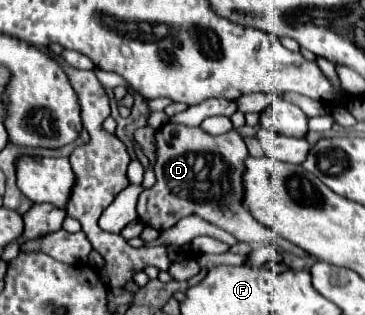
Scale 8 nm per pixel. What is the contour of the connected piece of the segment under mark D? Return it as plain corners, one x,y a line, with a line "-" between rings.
168,122
158,130
156,140
158,140
158,162
154,166
156,184
152,188
144,190
138,198
138,220
144,226
150,226
160,232
160,230
172,228
180,218
194,214
230,234
234,234
240,242
272,242
276,248
286,250
294,256
308,256
304,250
300,250
292,242
278,238
276,234
272,234
272,230
268,230
260,222
256,222
248,214
248,210
242,206
242,192
244,192
242,174
244,174
244,160
248,158
248,150
246,150
242,136
234,128
230,132
212,136
212,134
204,132
202,128
190,128
190,126
180,126
180,124

